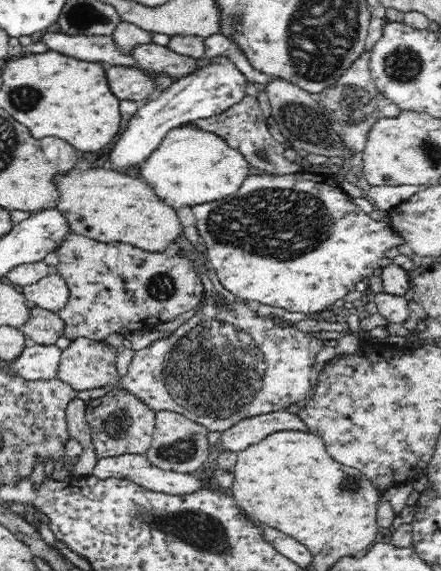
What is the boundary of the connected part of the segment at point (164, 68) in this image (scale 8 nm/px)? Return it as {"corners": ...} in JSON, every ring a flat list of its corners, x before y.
{"corners":[[138,43,138,47,134,45,134,49,130,54,143,68,151,72,165,73,174,78,209,62,204,58,190,59,189,57,182,57,182,55,154,43]]}

